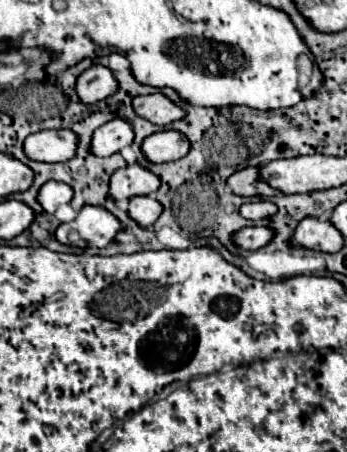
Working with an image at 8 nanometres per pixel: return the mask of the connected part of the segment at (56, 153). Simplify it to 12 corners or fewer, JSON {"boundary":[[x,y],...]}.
{"boundary":[[41,130],[23,148],[31,160],[75,158],[79,136],[71,130]]}

